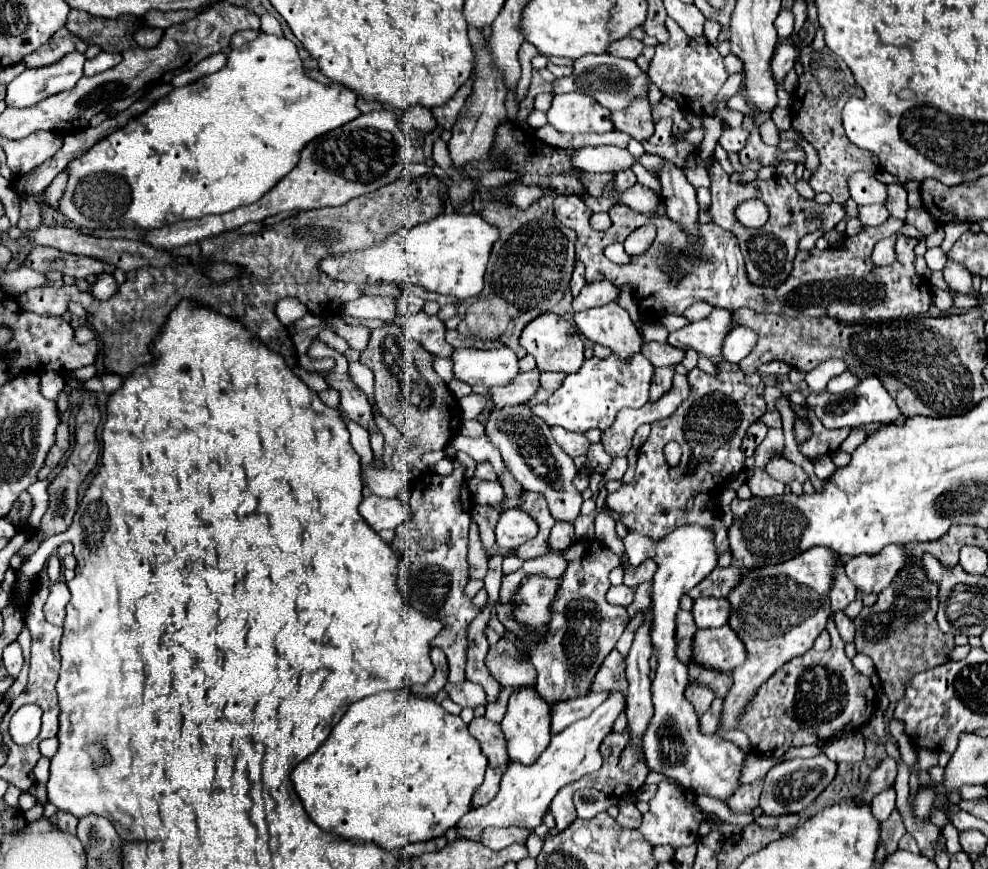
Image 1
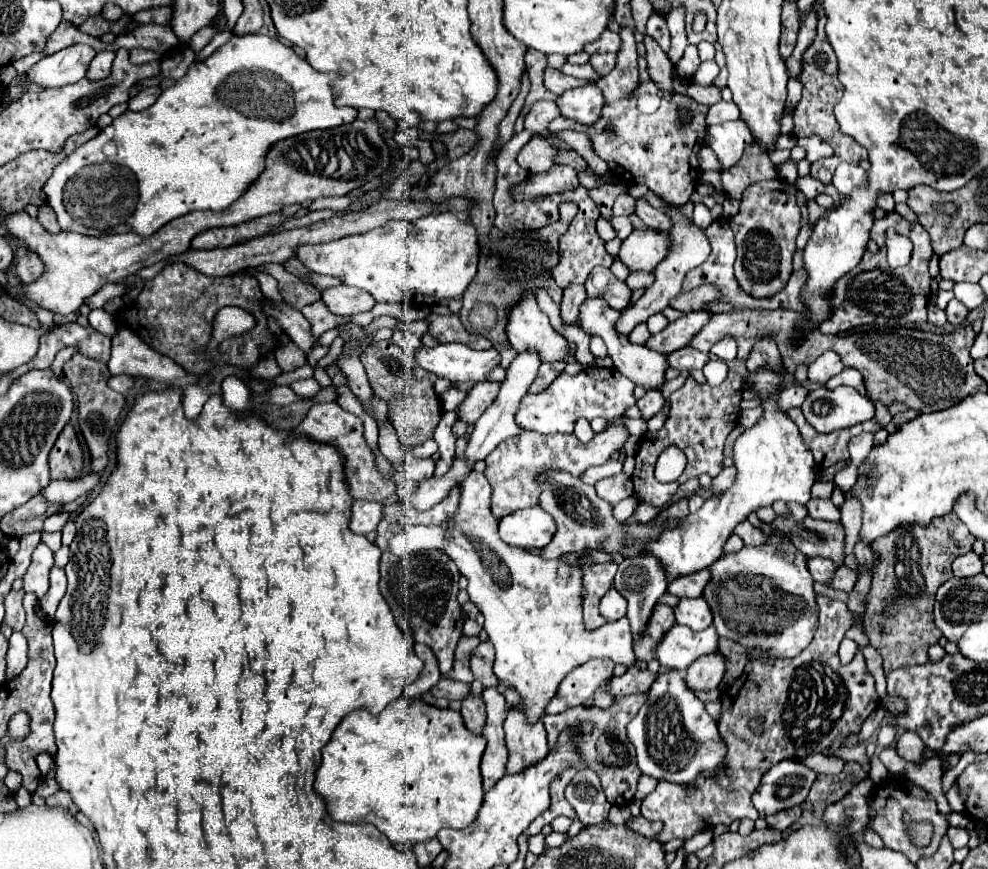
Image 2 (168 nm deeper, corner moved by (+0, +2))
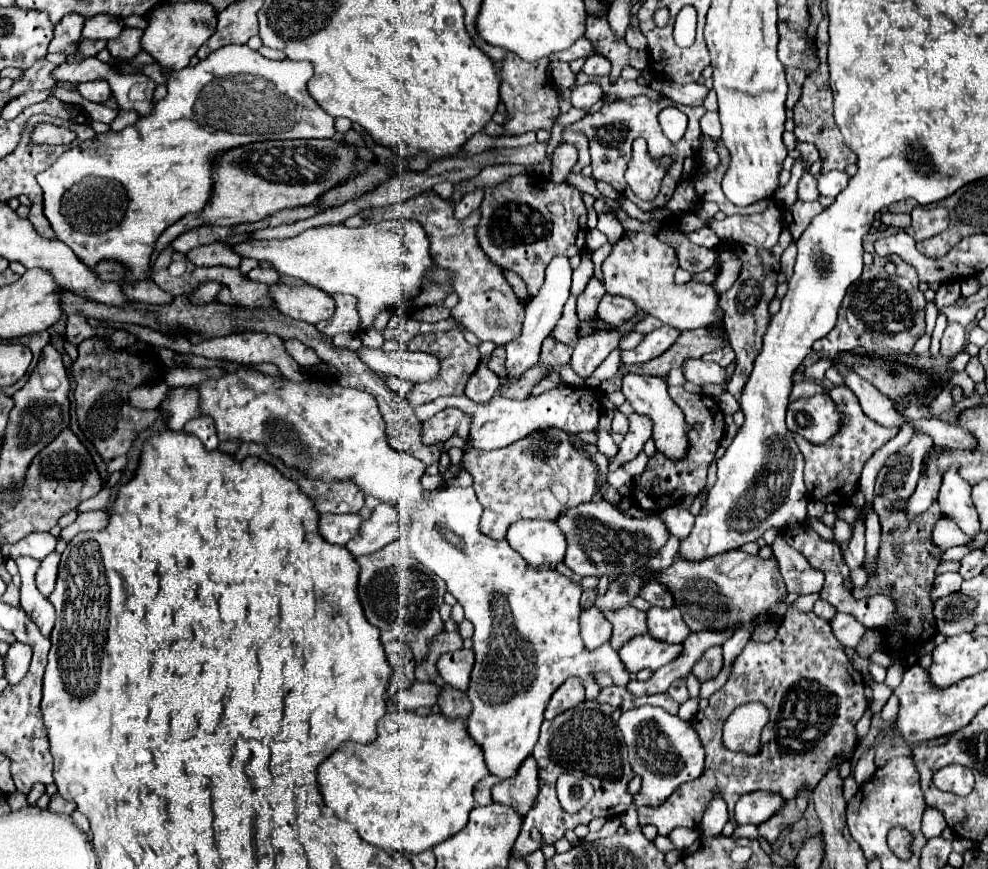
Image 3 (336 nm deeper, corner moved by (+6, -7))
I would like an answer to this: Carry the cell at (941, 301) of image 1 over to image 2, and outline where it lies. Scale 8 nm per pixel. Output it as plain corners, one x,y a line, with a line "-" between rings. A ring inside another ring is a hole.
952,299
952,301
948,303
948,309
946,309
948,323
952,323
952,325
960,325
960,323
968,317
968,313
970,313
970,309
968,309
964,303
960,303
958,299

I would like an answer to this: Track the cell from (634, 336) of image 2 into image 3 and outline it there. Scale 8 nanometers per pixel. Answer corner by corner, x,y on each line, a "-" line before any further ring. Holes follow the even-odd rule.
616,348
616,350
614,350
614,352
612,352
612,354
610,354
598,368
596,368
596,372
594,372
590,378
586,378
586,386
590,386
590,388
598,388
602,380
612,378
612,376
618,372
620,364
622,364
620,356
622,356
622,350

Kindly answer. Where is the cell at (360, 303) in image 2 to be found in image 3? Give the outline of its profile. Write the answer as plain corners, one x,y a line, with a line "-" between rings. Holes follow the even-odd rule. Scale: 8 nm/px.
272,284
272,300
282,314
310,324
330,320
336,308
334,300
324,290
312,286

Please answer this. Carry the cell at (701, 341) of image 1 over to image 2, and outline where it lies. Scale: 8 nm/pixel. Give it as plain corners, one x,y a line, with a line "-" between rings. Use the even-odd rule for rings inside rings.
686,313
680,319
672,321
666,329
652,335
644,345
662,355
668,355
676,349
682,349
690,343
690,339
708,323
710,313

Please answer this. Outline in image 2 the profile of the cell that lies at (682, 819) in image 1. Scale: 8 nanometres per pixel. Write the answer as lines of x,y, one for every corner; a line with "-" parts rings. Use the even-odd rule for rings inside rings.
816,595
818,603
818,629
812,643
796,657
784,661
748,661
744,673
720,695
722,713
718,733
726,743
726,759
722,773
730,785
720,787
718,773
704,773
696,783
674,785
670,781
658,781
656,789
644,797
640,813
650,821
662,821
666,827
658,835
662,843
682,837
690,839
704,827
718,823
732,825
742,819
758,819
752,807
752,793
762,775
784,759
802,759
812,753
838,757
844,761
856,761
862,769
870,771
870,759
862,745
846,747
846,737
860,733
864,719
880,705
874,689
874,677
866,669
862,651
856,651
850,663
840,663
838,645
844,633
852,627
854,617
846,603
-
752,717
764,717
764,735
756,737
748,729

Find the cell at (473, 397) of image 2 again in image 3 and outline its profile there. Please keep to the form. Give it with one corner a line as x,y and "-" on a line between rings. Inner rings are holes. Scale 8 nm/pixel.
446,408
446,410
438,412
434,418
424,422
422,440
428,446
434,442
440,442
440,440
446,442
452,436
460,436
466,440
466,436
470,434
470,424
472,424
470,414
464,414
458,408

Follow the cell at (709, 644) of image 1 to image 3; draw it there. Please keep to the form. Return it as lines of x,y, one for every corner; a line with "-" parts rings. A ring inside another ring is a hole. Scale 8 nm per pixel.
642,634
642,636
626,642
626,646
622,646
622,650
618,654
620,654
622,662
626,662
626,670
636,674
642,668
658,670
658,668
670,664
672,660
676,660
682,654
682,650
684,650
682,644
668,644
668,642
652,638
650,634

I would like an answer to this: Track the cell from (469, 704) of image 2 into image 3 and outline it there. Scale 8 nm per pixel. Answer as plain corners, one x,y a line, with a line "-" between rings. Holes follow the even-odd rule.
442,686
442,694
438,696
438,706
442,710
442,714
450,720
466,720
472,712
472,704
468,700
466,694
462,694
460,690
454,690
452,686

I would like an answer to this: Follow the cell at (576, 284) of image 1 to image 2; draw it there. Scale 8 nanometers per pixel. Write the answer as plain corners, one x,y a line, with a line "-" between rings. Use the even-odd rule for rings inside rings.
572,285
568,289
564,289
564,297
560,303
560,317
566,325
576,325
578,323
578,315
580,315
580,305
586,299
586,289
584,285

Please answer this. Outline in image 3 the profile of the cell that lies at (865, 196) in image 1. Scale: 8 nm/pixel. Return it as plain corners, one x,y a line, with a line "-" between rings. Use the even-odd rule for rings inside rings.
832,170
832,172
826,172
826,174
820,174
818,176
818,190
822,196
830,196
830,198
836,198
848,184
848,174
846,172
838,172
838,170

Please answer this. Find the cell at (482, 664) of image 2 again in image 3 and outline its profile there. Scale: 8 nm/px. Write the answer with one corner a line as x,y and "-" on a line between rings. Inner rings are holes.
456,650
450,654
442,654
438,660
438,674
452,688
468,692
470,674
474,668
474,650

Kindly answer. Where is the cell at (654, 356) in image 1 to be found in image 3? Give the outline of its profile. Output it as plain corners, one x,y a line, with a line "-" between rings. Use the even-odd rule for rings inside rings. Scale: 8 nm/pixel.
686,360
682,366
684,378
696,386
702,384
712,384
712,382
724,382
726,374
724,368
714,364
714,362
704,362
704,360

